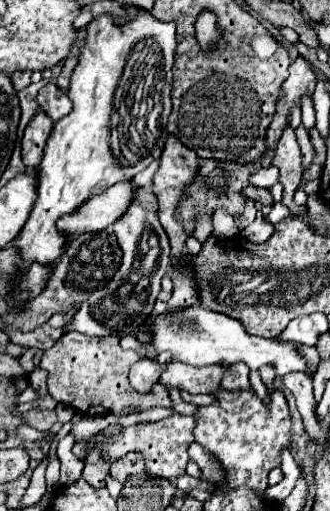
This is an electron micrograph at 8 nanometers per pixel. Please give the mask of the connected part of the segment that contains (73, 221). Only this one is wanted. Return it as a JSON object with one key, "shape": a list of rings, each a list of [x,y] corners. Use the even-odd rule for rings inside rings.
{"shape":[[[115,183],[103,195],[83,203],[75,215],[65,215],[59,219],[59,229],[67,231],[69,237],[81,233],[99,233],[127,213],[135,195],[137,187],[133,183]]]}

